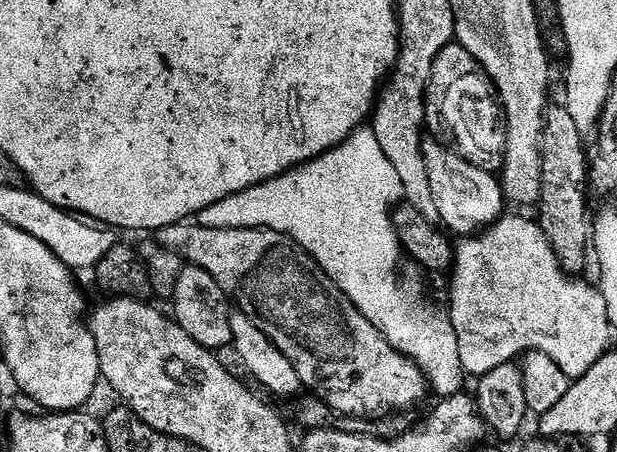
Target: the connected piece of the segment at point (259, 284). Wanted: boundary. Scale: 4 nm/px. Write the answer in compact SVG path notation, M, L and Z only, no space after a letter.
M184 222L160 228L157 233L157 241L163 248L168 248L170 251L182 256L190 267L200 268L205 270L205 274L211 275L217 281L217 286L221 286L221 290L226 294L228 301L238 311L247 315L271 339L273 346L277 346L277 350L281 350L281 354L285 354L285 358L289 358L289 362L293 362L293 370L297 370L300 385L304 389L310 390L320 400L324 400L331 407L332 413L339 415L340 412L343 418L368 418L367 416L379 418L384 414L403 414L408 411L406 408L411 408L414 404L421 403L426 396L429 396L427 375L408 356L401 354L393 346L389 346L389 342L381 334L381 330L377 330L377 326L373 326L373 322L369 322L369 318L365 318L365 314L361 314L361 310L357 310L357 306L353 306L353 302L349 302L349 298L337 286L337 282L333 282L333 278L329 278L329 274L325 274L325 270L321 270L318 262L293 238L268 228L217 230L216 228L201 226L198 222Z

